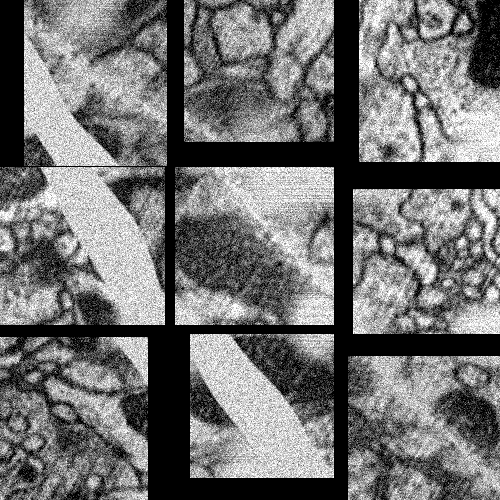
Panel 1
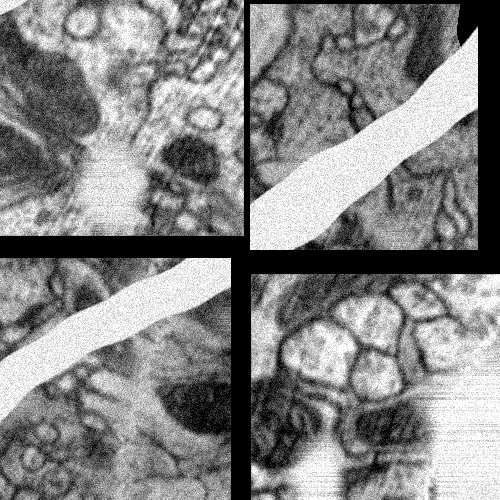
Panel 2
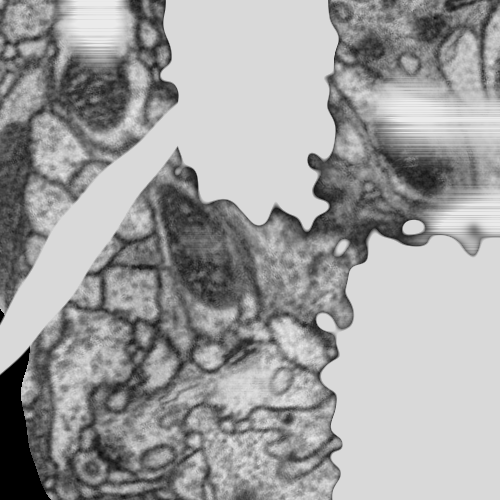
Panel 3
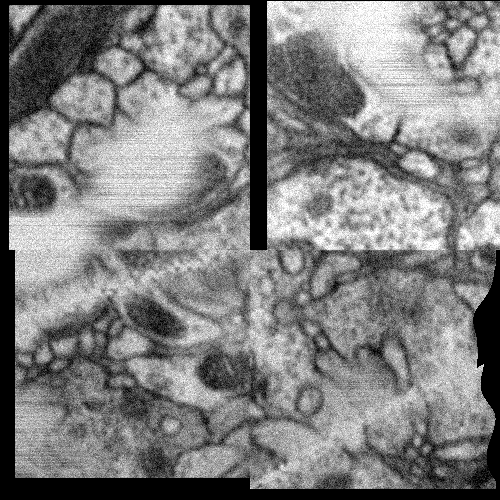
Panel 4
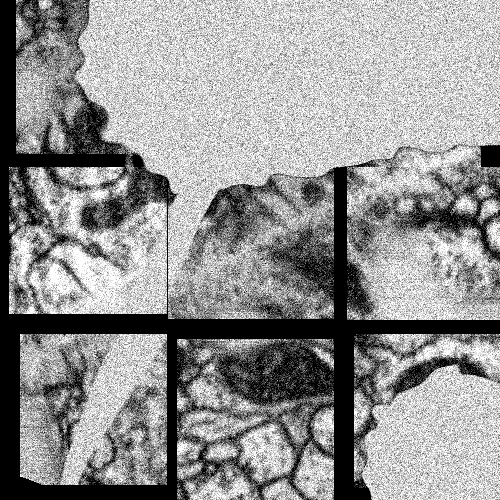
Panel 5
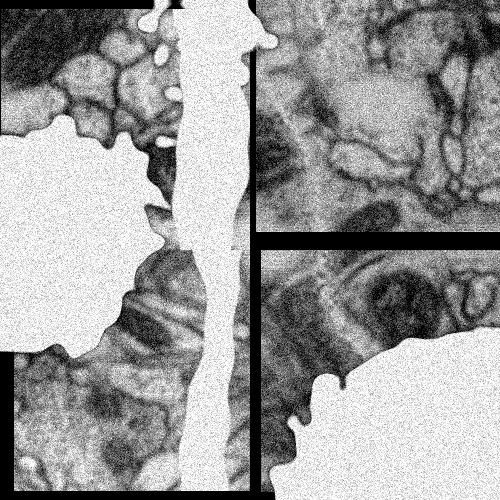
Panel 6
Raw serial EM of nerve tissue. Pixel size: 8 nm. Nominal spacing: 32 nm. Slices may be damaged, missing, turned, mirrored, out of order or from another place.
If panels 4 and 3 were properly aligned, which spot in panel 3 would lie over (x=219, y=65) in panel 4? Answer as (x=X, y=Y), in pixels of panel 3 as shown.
(x=141, y=365)

